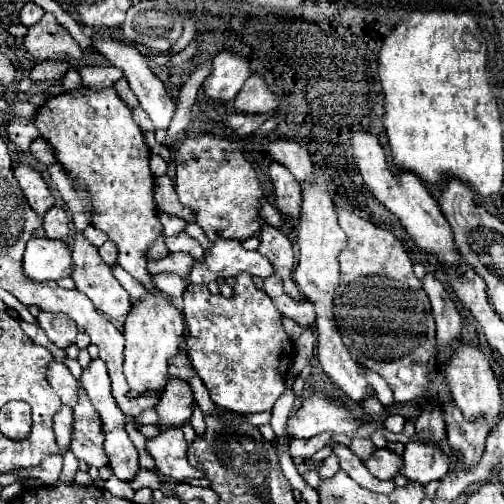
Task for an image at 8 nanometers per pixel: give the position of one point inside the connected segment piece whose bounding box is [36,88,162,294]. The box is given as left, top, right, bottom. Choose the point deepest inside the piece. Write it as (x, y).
(92, 132)

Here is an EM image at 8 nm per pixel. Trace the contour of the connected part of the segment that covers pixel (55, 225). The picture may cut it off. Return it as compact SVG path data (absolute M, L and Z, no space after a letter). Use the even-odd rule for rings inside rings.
M52 206L46 214L44 214L44 230L46 236L52 240L66 240L70 234L70 216L64 208L60 206Z

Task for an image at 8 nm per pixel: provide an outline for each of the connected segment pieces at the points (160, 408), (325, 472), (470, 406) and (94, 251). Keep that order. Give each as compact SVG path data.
M170 378L162 396L160 404L156 404L156 412L162 418L162 426L180 426L190 420L194 412L194 392L186 380Z
M332 454L332 456L328 456L326 460L322 460L322 464L320 464L320 468L318 468L318 476L320 476L320 480L330 480L338 470L340 470L338 458Z
M460 346L456 348L454 356L446 362L444 366L446 370L446 378L448 378L448 388L452 392L452 398L456 402L456 406L462 410L462 414L466 418L486 418L490 422L490 426L496 426L498 418L500 418L500 388L498 388L498 380L490 368L490 362L486 360L486 356L476 348L476 346Z
M76 232L74 234L74 246L72 246L72 258L74 258L74 272L72 272L72 278L76 282L76 290L84 292L92 304L96 306L98 312L118 320L118 318L124 318L128 314L128 310L132 308L132 302L130 302L130 296L128 292L120 286L120 282L112 276L112 270L110 266L100 258L98 254L98 248L92 246L82 232Z

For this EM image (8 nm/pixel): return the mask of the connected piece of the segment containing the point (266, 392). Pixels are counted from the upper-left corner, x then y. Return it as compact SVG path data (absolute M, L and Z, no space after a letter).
M240 274L236 276L234 298L214 296L206 286L190 286L184 292L184 320L186 332L190 338L184 338L184 350L192 362L192 368L204 380L210 398L222 410L230 410L236 414L252 414L272 410L274 402L286 390L288 366L294 358L294 346L282 326L282 314L272 304L270 296L258 290L252 282L252 276Z

